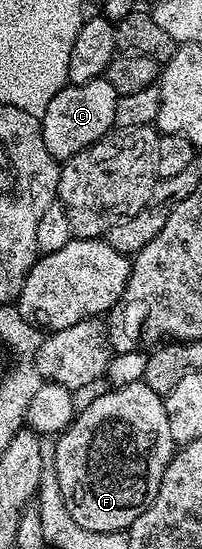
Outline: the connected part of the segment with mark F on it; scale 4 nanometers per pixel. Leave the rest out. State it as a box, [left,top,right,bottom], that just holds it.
[53,382,177,533]

